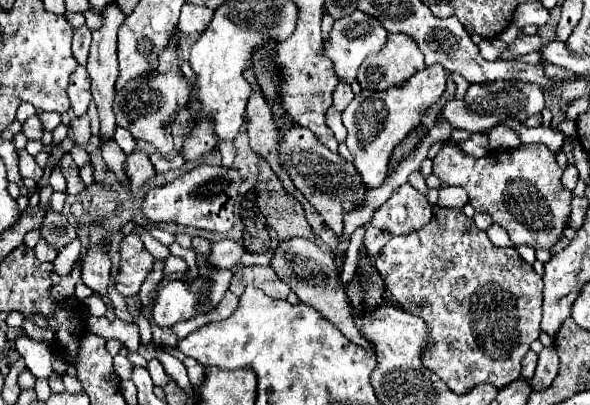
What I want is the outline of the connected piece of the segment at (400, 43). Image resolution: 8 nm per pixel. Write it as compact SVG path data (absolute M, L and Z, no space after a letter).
M391 34L387 46L359 66L357 80L363 90L387 90L401 86L423 68L423 52L415 40L407 34Z

